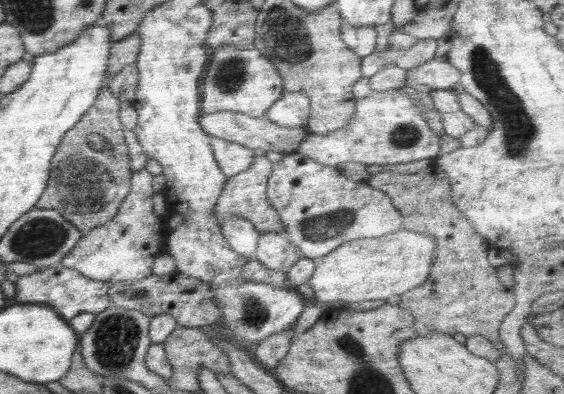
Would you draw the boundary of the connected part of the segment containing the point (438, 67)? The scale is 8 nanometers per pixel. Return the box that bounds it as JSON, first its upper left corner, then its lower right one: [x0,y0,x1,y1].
[406,58,460,90]

